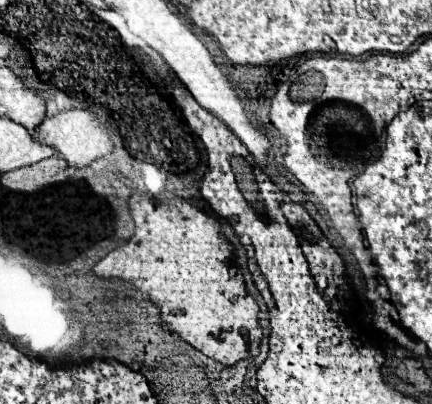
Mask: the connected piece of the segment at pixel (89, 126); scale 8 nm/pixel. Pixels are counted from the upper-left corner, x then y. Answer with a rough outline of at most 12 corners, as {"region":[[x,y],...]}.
{"region":[[92,110],[46,118],[34,140],[54,146],[74,168],[112,152]]}

